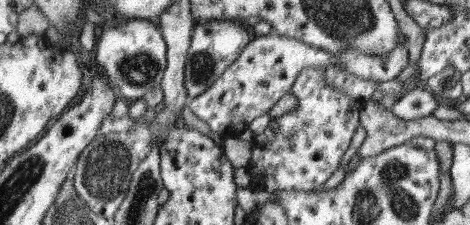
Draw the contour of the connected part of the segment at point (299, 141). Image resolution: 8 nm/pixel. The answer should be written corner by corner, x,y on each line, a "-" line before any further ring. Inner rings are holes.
326,68
303,69
295,80
290,93
297,97
297,106
287,115
271,119
267,129
253,139
253,143
243,141
238,136
224,137
222,149
228,161
235,167
246,167
251,175
250,189
254,192
311,192
323,188
331,175
338,169
341,158
349,149
355,131
361,124
365,100
333,88
325,80

